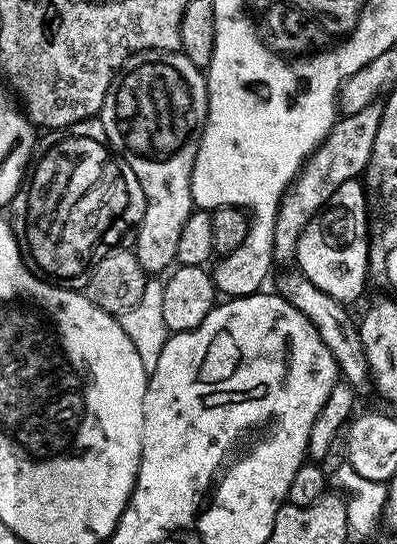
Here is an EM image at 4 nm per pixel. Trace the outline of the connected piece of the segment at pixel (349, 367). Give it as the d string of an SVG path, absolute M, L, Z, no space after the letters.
M300 272L292 273L283 275L277 282L276 289L281 297L288 300L295 308L299 308L299 312L303 312L311 320L311 324L315 324L319 336L335 356L340 377L352 386L354 391L361 392L365 389L368 391L371 386L369 365L367 356L363 352L361 331L355 318L345 311L348 309L342 303L331 300L327 292L321 292L319 288L315 288L315 284L311 284L311 280L307 280Z

